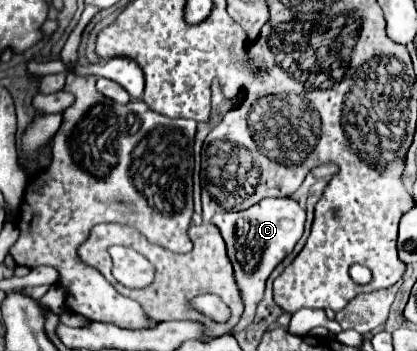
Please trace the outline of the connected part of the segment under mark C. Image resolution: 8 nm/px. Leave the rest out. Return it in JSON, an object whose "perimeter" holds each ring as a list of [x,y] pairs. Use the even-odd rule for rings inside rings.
{"perimeter":[[[290,197],[264,199],[262,203],[256,203],[250,209],[244,209],[238,213],[230,211],[230,213],[212,217],[212,225],[218,225],[220,235],[226,241],[228,257],[234,265],[234,275],[236,275],[238,287],[242,289],[242,297],[244,297],[244,305],[246,305],[238,325],[234,327],[234,333],[242,331],[244,327],[248,327],[254,321],[256,303],[264,295],[264,285],[266,285],[268,275],[276,269],[276,265],[282,263],[282,259],[288,253],[292,253],[294,245],[298,243],[298,239],[304,233],[305,221],[306,211],[298,203],[294,203]]]}

